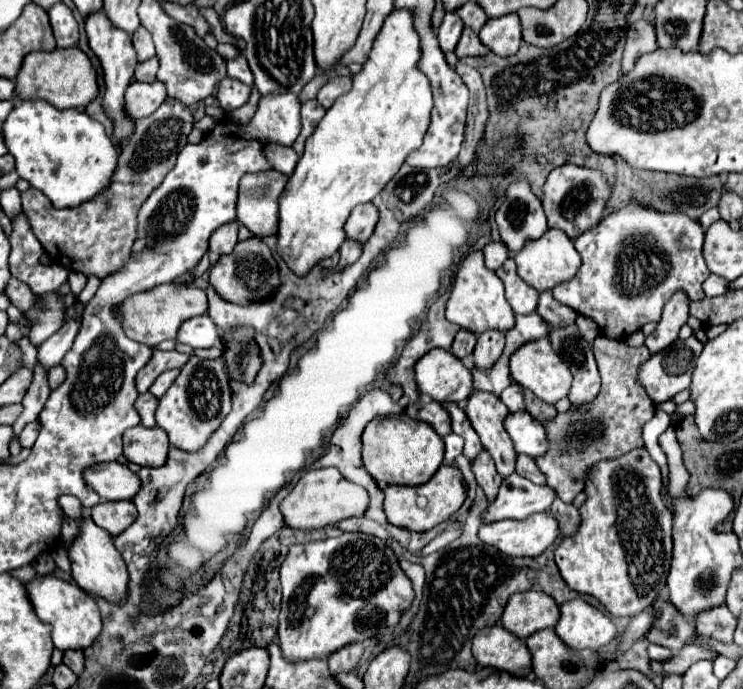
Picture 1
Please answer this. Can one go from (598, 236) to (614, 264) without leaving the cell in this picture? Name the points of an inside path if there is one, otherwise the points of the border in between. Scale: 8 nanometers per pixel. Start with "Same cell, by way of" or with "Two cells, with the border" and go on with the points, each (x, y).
Same cell, by way of (612, 249)

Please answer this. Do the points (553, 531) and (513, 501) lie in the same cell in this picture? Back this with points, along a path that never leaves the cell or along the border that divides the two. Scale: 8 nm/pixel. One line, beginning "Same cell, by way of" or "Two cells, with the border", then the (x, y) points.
Two cells, with the border (482, 524), (504, 521), (505, 519), (521, 520), (533, 516), (535, 513), (549, 511)

